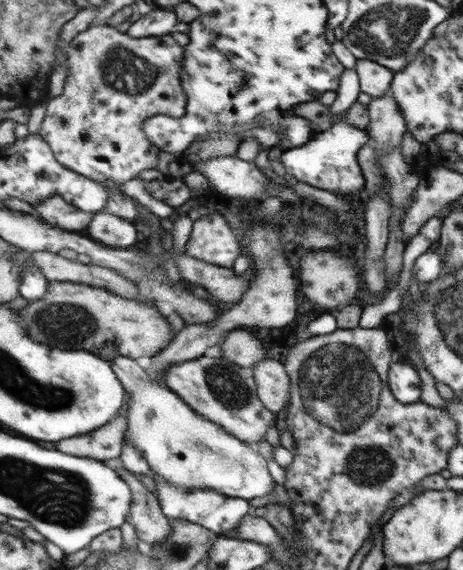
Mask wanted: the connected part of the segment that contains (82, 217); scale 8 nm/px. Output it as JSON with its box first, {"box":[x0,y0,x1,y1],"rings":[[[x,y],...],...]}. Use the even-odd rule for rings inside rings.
{"box":[34,196,97,232],"rings":[[[60,196],[44,200],[42,204],[35,204],[34,207],[46,222],[74,232],[88,229],[97,215],[82,211]]]}

